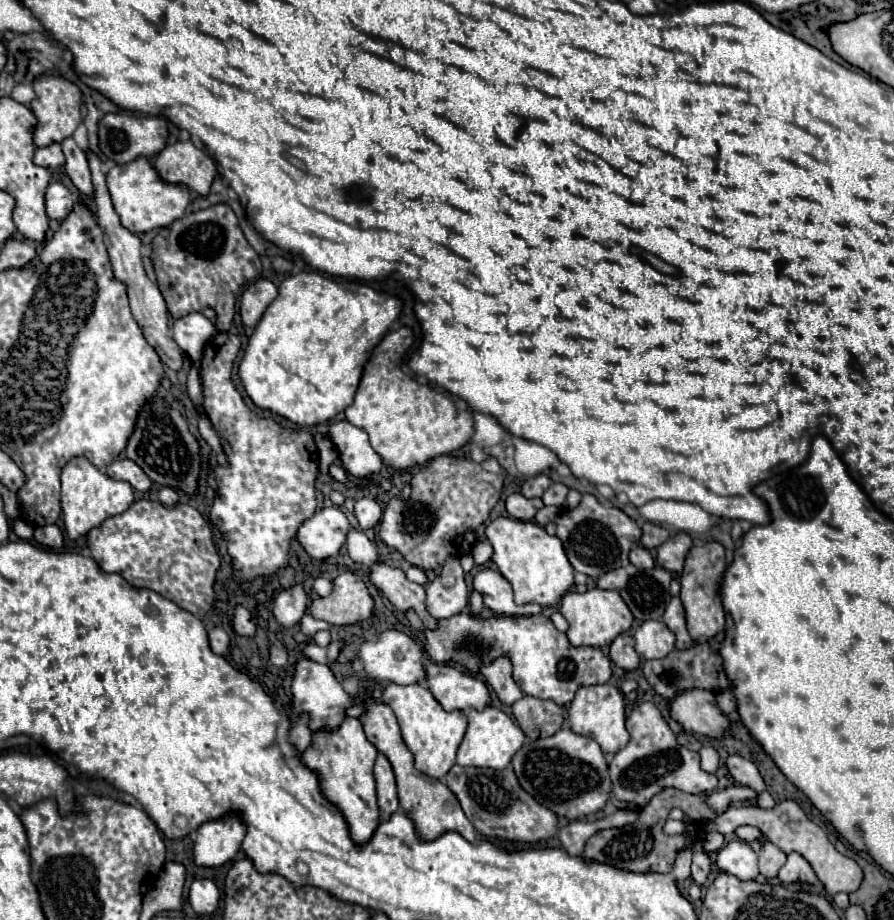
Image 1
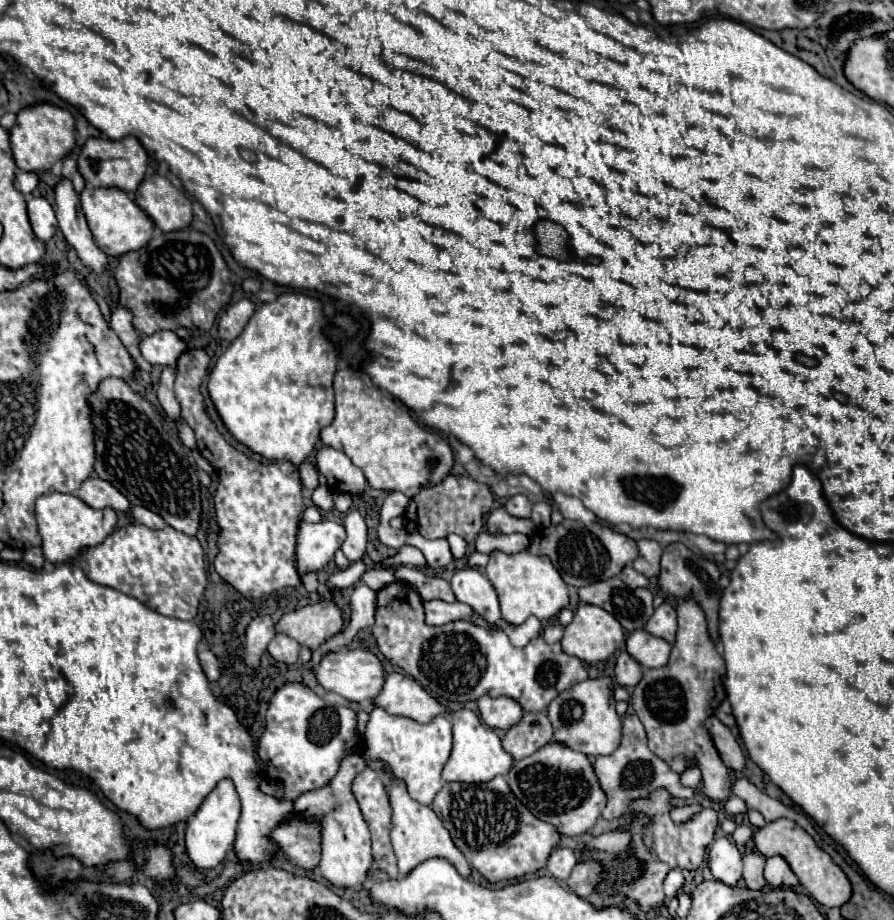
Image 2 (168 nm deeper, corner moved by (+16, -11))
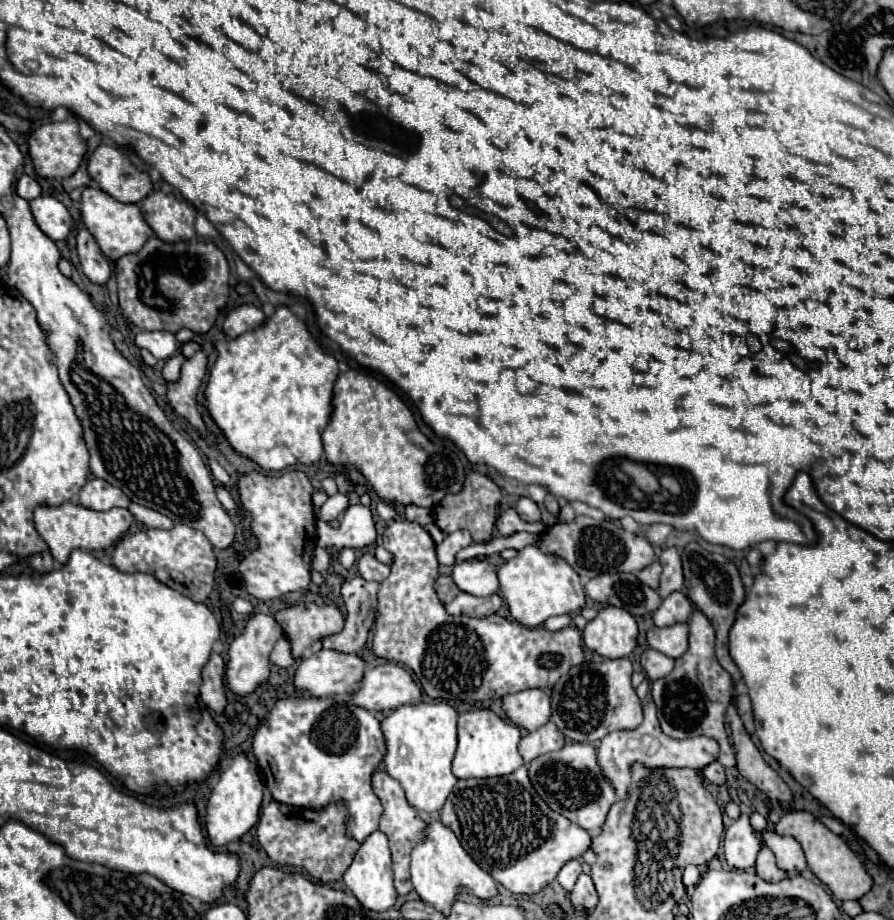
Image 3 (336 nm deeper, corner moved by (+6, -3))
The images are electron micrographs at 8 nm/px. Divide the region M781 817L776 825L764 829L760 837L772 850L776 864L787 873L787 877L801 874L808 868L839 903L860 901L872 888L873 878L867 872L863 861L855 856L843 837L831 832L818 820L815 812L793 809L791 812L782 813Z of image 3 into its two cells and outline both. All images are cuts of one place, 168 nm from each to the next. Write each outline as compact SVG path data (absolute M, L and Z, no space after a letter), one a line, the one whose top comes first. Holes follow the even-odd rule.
M793 809L791 812L782 813L781 817L773 826L775 832L781 836L792 836L797 839L802 845L807 868L813 872L818 881L823 883L835 900L839 903L849 900L860 901L860 898L872 888L873 878L867 872L863 861L855 856L843 837L831 832L818 820L815 812Z
M773 827L760 834L763 843L774 853L776 864L787 873L787 877L801 874L807 869L807 860L802 845L792 836L781 836Z

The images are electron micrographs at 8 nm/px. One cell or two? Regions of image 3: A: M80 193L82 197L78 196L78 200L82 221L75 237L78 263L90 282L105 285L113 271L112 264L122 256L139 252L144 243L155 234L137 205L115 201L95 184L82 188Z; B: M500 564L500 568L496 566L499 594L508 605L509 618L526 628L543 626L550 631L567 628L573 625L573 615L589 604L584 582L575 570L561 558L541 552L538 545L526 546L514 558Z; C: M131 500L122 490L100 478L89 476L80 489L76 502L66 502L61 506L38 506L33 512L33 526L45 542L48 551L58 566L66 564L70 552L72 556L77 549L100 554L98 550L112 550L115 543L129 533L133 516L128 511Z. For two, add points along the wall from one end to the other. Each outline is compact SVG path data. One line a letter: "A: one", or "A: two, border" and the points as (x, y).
A: two, border (81, 225), (91, 235), (101, 253), (112, 263)
B: two, border (572, 615), (570, 613), (552, 615), (543, 625)
C: two, border (75, 502), (98, 511), (104, 511), (117, 506), (127, 509)

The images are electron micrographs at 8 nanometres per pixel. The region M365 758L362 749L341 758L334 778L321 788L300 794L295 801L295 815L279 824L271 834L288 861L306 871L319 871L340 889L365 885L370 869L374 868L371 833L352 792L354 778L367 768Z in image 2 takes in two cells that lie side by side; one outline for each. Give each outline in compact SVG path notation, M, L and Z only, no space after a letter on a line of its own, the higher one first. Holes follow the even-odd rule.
M353 751L341 758L338 771L321 788L304 792L296 798L295 815L320 825L321 860L317 871L333 886L340 889L363 886L370 869L374 868L371 833L352 792L354 778L367 768L365 751Z
M292 815L292 818L287 822L279 824L272 832L271 838L280 846L282 855L287 858L292 864L299 866L303 870L316 870L321 860L321 839L320 825L315 822L310 822L300 815Z

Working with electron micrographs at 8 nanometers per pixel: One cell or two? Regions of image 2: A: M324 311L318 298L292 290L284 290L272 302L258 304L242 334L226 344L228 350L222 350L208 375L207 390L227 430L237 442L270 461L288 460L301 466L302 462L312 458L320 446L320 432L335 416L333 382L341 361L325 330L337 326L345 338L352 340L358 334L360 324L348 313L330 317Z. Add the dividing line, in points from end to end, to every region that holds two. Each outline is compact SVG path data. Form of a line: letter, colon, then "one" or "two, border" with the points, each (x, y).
A: one

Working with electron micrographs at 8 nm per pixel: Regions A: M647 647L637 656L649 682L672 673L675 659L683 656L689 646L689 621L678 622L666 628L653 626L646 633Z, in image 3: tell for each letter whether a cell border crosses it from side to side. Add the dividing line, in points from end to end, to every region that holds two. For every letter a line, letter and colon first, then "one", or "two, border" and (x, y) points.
A: two, border (647, 646), (661, 651), (675, 658)

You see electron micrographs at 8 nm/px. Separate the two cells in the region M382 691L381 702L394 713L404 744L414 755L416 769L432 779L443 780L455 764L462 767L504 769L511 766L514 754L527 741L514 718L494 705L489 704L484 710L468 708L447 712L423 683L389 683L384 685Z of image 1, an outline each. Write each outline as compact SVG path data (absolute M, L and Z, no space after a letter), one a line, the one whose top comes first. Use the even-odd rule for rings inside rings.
M389 683L384 685L382 691L381 702L390 707L394 713L404 744L414 755L416 769L432 779L443 780L456 764L458 747L462 744L467 731L468 720L465 712L463 710L444 711L423 683L412 685Z
M491 704L484 707L484 710L468 708L464 712L467 716L468 727L462 744L458 747L456 764L462 767L472 766L496 770L511 766L514 754L527 741L526 735L514 718Z

